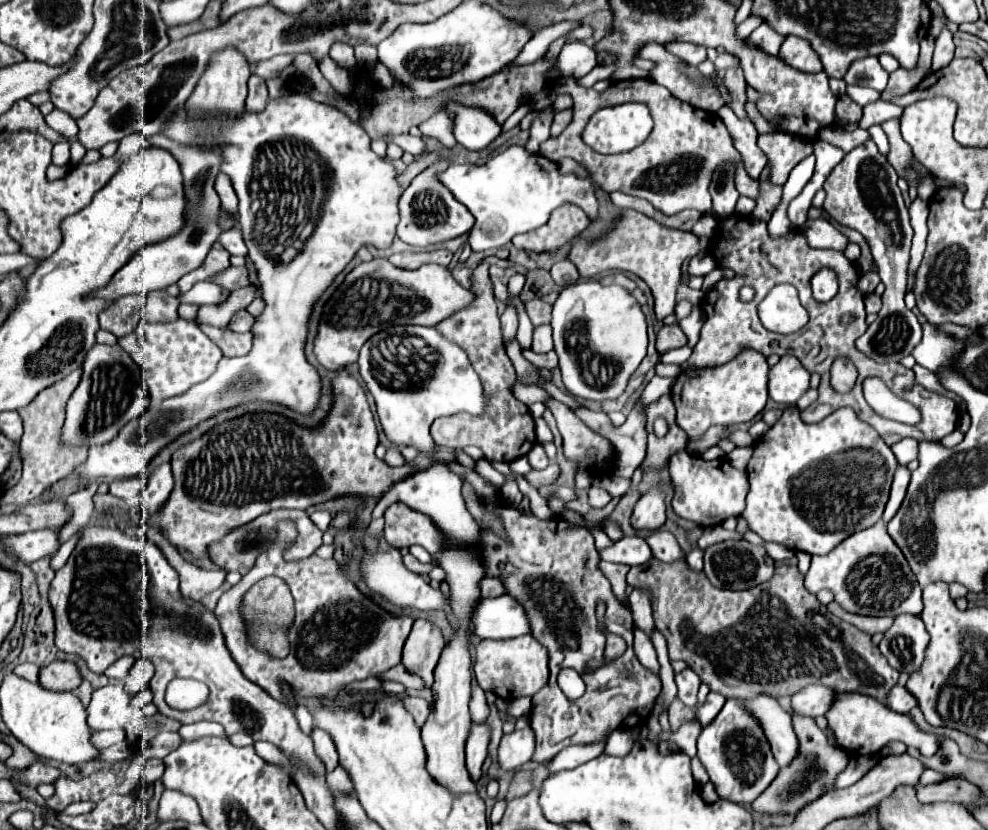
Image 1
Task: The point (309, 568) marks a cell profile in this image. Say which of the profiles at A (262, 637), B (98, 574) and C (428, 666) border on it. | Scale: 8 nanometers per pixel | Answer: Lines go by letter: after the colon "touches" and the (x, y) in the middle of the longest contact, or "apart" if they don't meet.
A: touches (285, 631)
B: touches (238, 664)
C: touches (405, 641)

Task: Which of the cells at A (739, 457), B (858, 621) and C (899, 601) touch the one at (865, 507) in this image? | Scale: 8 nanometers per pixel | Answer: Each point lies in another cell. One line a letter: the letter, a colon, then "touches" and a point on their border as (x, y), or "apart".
A: touches (749, 457)
B: apart
C: touches (846, 538)

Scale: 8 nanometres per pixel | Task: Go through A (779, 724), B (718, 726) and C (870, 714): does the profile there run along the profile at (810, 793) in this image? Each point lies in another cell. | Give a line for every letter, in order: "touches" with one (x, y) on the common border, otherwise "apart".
A: touches (797, 741)
B: touches (767, 786)
C: touches (845, 750)

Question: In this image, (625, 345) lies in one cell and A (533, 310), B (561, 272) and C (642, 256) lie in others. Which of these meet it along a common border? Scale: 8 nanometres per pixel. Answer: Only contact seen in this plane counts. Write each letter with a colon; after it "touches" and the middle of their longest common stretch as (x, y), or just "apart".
A: touches (550, 314)
B: touches (569, 284)
C: touches (588, 279)

